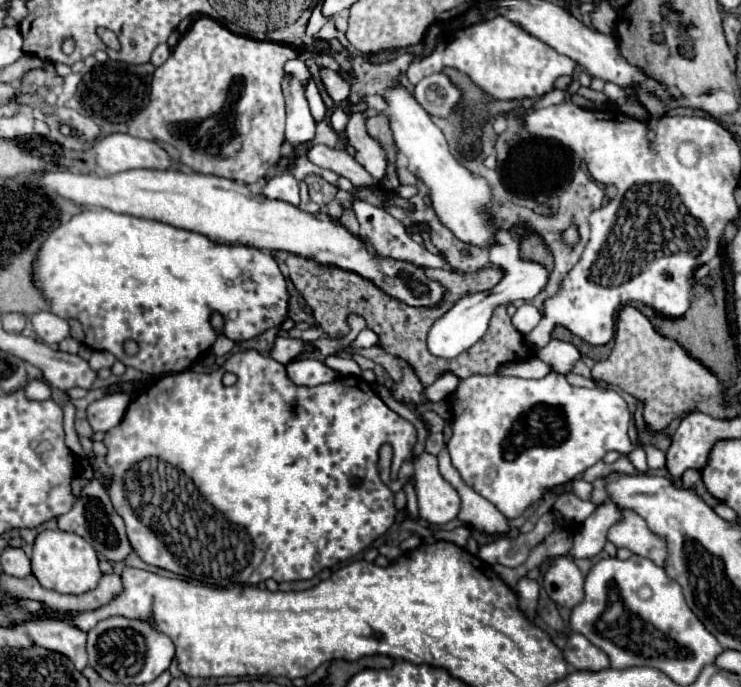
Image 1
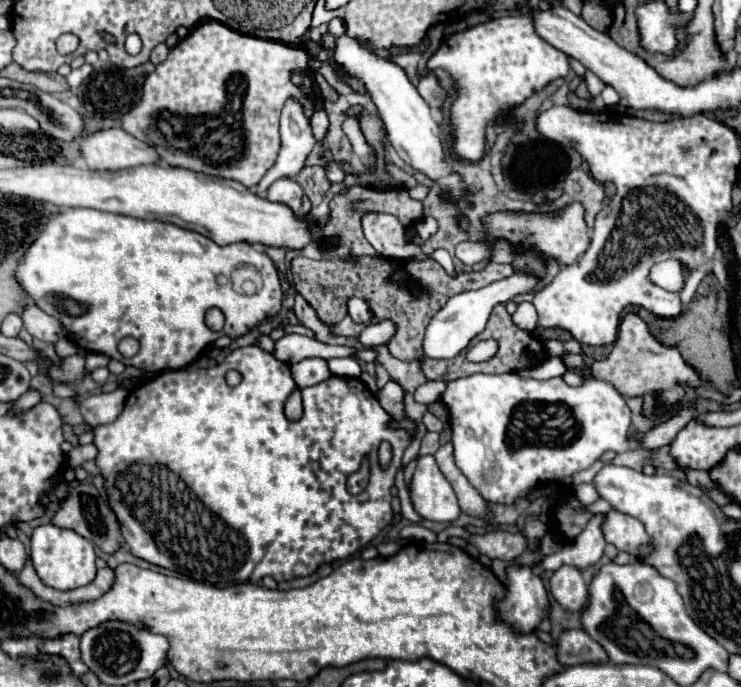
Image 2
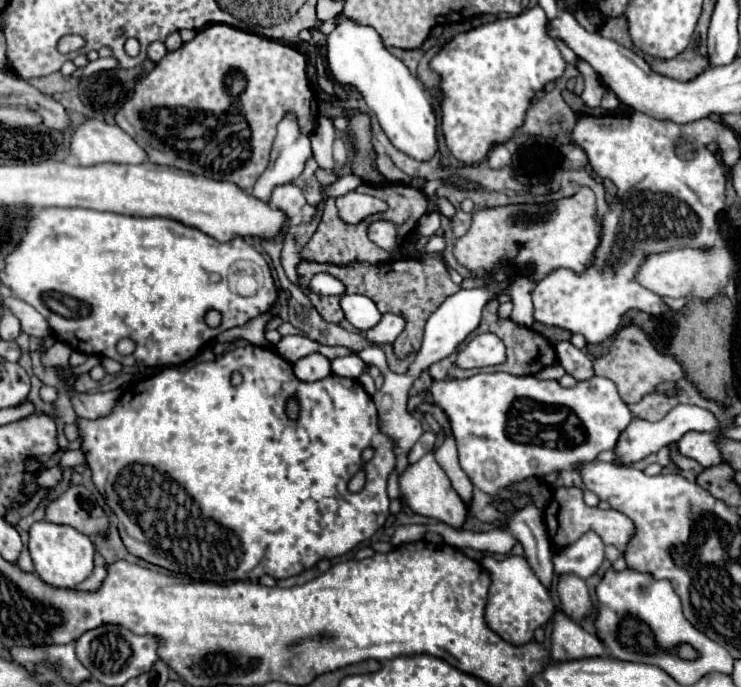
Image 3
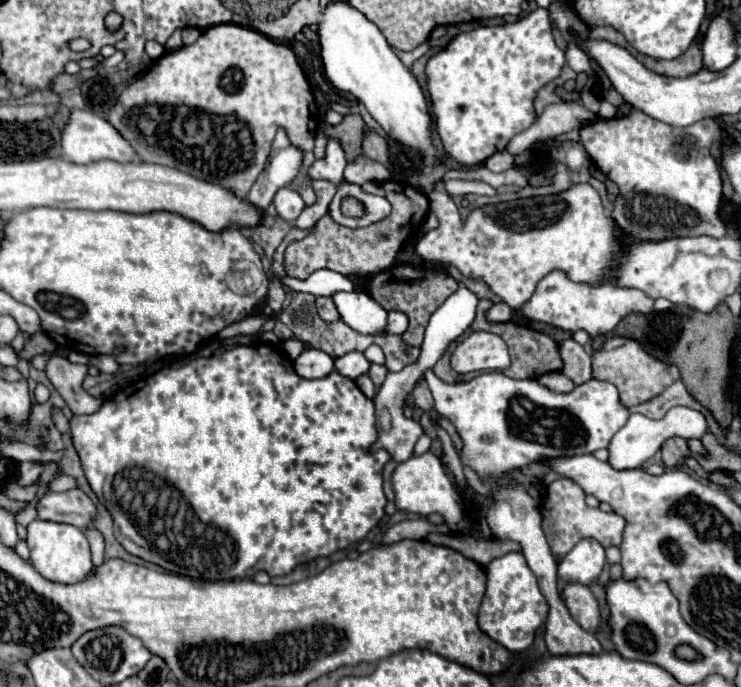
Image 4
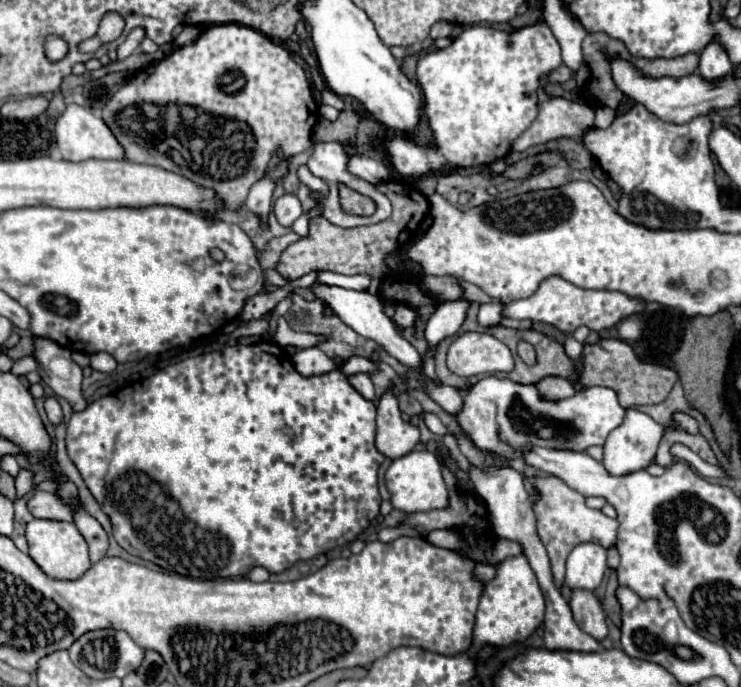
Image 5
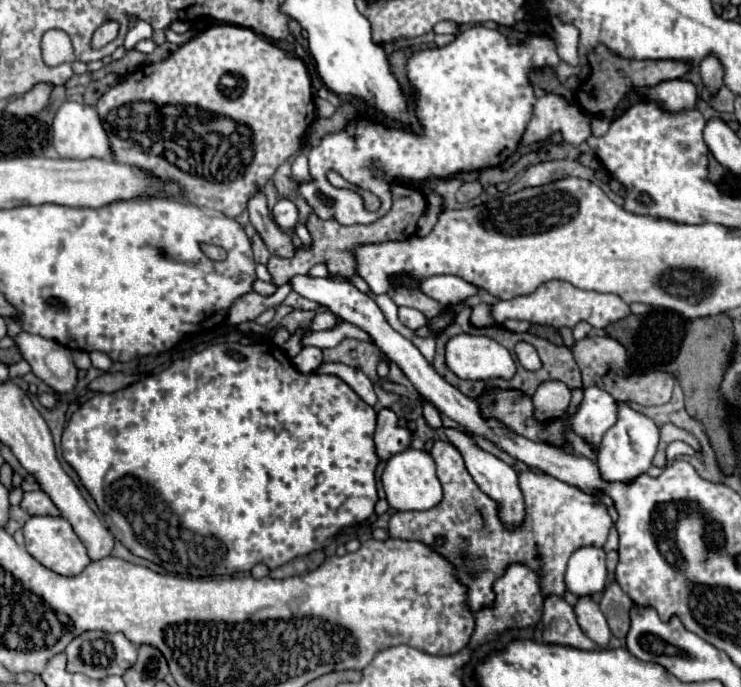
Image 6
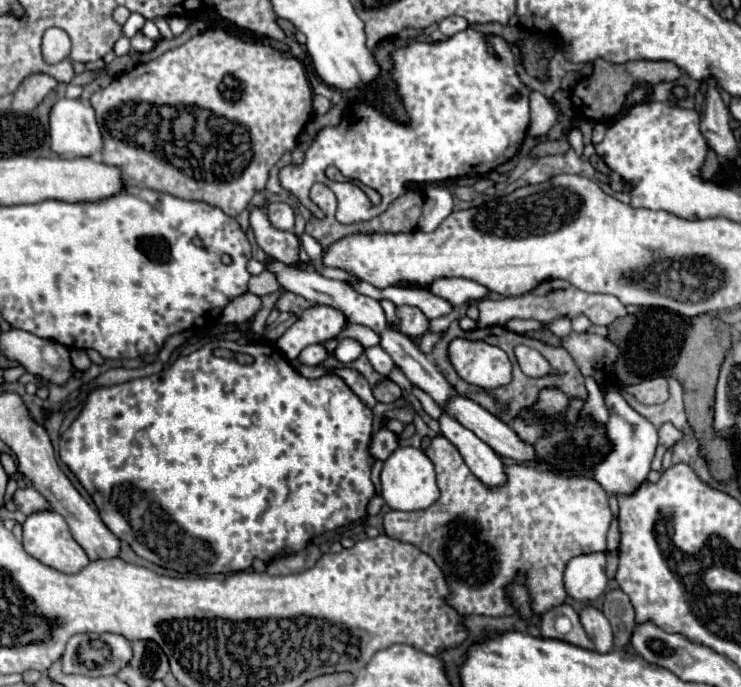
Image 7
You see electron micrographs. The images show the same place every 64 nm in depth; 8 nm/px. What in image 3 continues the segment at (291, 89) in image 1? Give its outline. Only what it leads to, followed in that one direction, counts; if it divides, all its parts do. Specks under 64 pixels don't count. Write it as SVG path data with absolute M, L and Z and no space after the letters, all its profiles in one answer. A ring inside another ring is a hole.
M288 112L278 124L278 136L272 148L272 162L268 170L258 178L252 194L268 202L272 188L296 180L302 174L308 158L312 158L310 136L300 130L298 116L294 112Z

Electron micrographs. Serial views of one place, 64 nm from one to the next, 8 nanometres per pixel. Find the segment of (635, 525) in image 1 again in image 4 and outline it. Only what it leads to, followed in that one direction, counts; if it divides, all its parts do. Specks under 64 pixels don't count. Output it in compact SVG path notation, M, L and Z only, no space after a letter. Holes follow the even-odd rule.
M556 480L556 482L548 484L546 498L542 502L542 526L544 526L544 534L548 538L554 558L560 560L582 538L596 538L604 548L620 546L626 520L616 512L602 512L600 508L586 506L584 490L580 490L580 486L576 486L576 482Z

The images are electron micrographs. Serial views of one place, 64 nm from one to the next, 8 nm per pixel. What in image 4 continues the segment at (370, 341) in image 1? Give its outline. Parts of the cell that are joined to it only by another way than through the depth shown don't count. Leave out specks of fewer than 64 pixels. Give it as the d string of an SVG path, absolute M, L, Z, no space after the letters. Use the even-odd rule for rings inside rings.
M388 312L388 324L386 324L386 334L403 334L409 325L409 320L400 312Z

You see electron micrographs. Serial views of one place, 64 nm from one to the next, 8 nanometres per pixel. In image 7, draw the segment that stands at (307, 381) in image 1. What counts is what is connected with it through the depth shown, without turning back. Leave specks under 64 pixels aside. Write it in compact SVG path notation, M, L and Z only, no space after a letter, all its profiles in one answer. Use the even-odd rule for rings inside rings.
M316 344L316 346L306 346L306 348L300 352L298 362L304 364L304 366L318 366L318 364L324 362L326 354L328 354L328 352L326 352L324 346L320 346L320 344Z

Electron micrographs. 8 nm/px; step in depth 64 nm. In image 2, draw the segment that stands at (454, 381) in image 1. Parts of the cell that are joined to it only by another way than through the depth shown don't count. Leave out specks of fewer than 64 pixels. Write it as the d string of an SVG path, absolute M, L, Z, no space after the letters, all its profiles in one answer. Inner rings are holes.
M434 380L434 382L426 382L422 386L416 388L414 392L414 398L416 402L422 402L422 404L432 404L432 402L438 402L440 396L444 394L448 382L446 380Z

